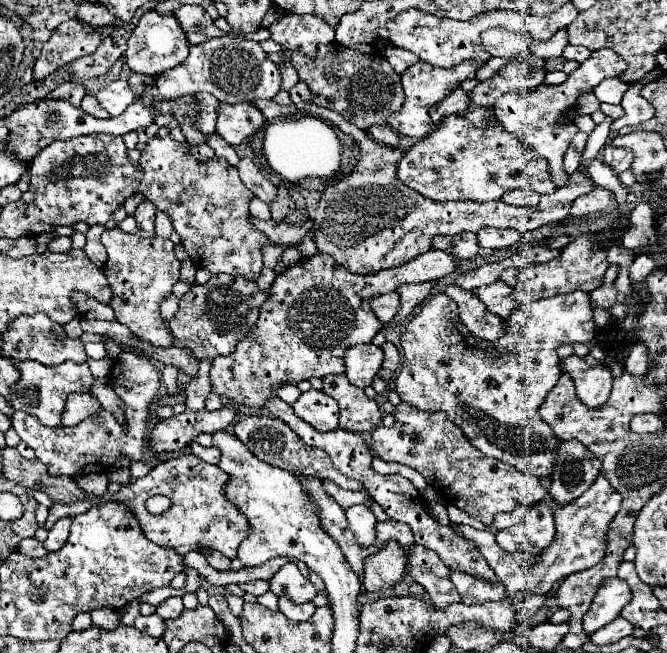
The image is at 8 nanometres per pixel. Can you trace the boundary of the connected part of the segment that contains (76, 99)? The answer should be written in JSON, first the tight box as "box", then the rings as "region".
{"box":[47,82,85,106],"region":[[[63,82],[47,98],[65,98],[73,106],[79,106],[83,96],[85,96],[85,88],[81,84],[77,84],[77,82]]]}

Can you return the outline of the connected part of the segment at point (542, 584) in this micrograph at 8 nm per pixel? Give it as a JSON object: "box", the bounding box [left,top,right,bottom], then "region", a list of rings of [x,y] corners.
{"box":[457,474,623,596],"region":[[[599,474],[585,494],[581,494],[579,498],[575,498],[573,502],[569,502],[565,506],[559,506],[553,512],[555,514],[555,538],[539,556],[535,556],[531,568],[527,568],[527,570],[523,566],[525,556],[509,554],[509,552],[501,550],[501,546],[497,546],[497,542],[495,542],[493,532],[477,530],[467,524],[457,524],[457,534],[467,538],[481,550],[487,564],[501,578],[501,582],[507,590],[507,596],[513,596],[525,588],[531,590],[533,594],[549,594],[553,590],[553,586],[559,584],[561,580],[565,580],[567,576],[587,570],[587,568],[595,566],[597,562],[601,562],[601,558],[605,556],[609,522],[615,518],[615,514],[621,506],[621,500],[623,500],[621,494],[617,494],[617,490],[613,490],[613,486],[609,486],[609,480],[605,478],[605,474]]]}

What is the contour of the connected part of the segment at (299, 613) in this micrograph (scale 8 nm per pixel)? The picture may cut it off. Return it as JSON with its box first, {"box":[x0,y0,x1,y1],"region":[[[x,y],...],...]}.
{"box":[279,598,316,622],"region":[[[279,598],[279,610],[289,618],[289,620],[293,620],[293,622],[305,622],[308,620],[314,613],[316,607],[313,602],[309,602],[309,604],[293,604],[291,600],[287,600],[287,598]]]}

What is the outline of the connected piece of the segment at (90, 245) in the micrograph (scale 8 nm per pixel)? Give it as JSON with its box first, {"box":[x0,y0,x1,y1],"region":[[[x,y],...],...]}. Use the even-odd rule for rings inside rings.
{"box":[85,224,107,266],"region":[[[97,224],[97,226],[91,226],[89,232],[87,232],[87,246],[85,246],[85,252],[87,256],[97,264],[97,266],[105,266],[107,262],[107,254],[101,246],[101,234],[103,234],[103,226]]]}

